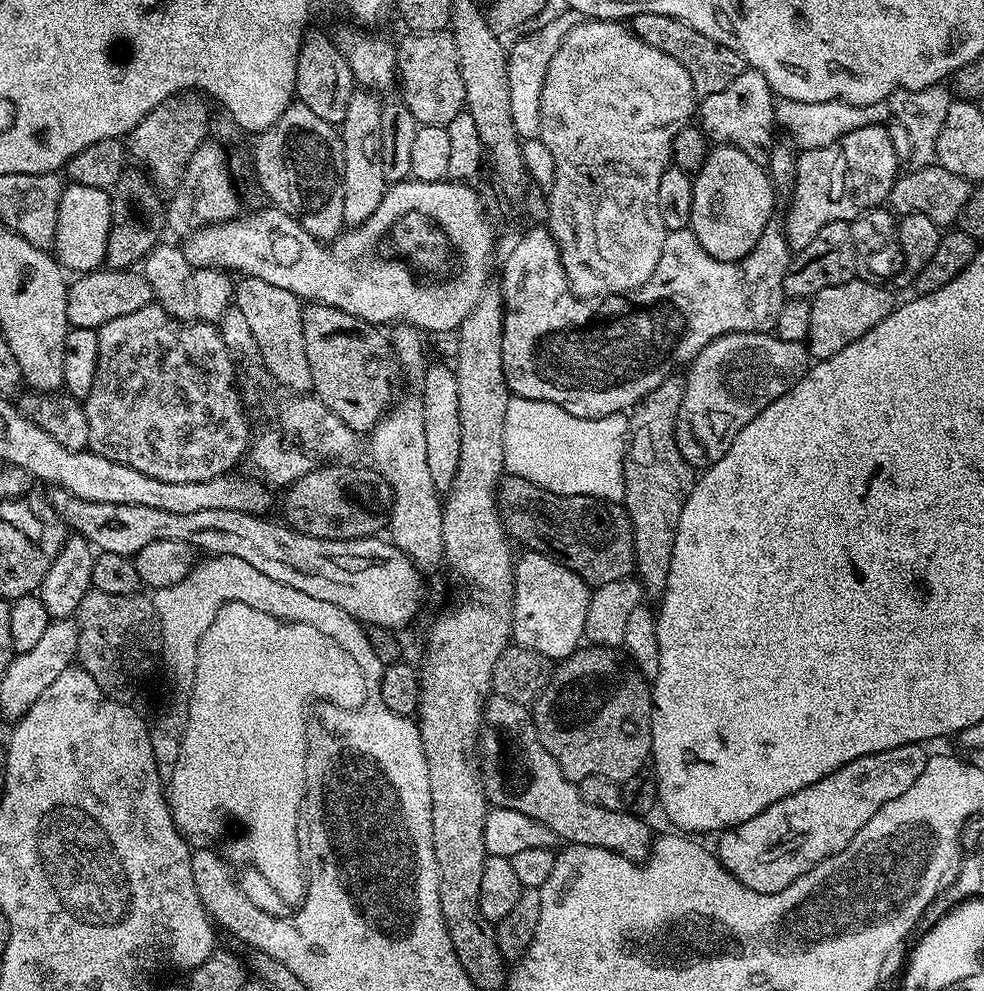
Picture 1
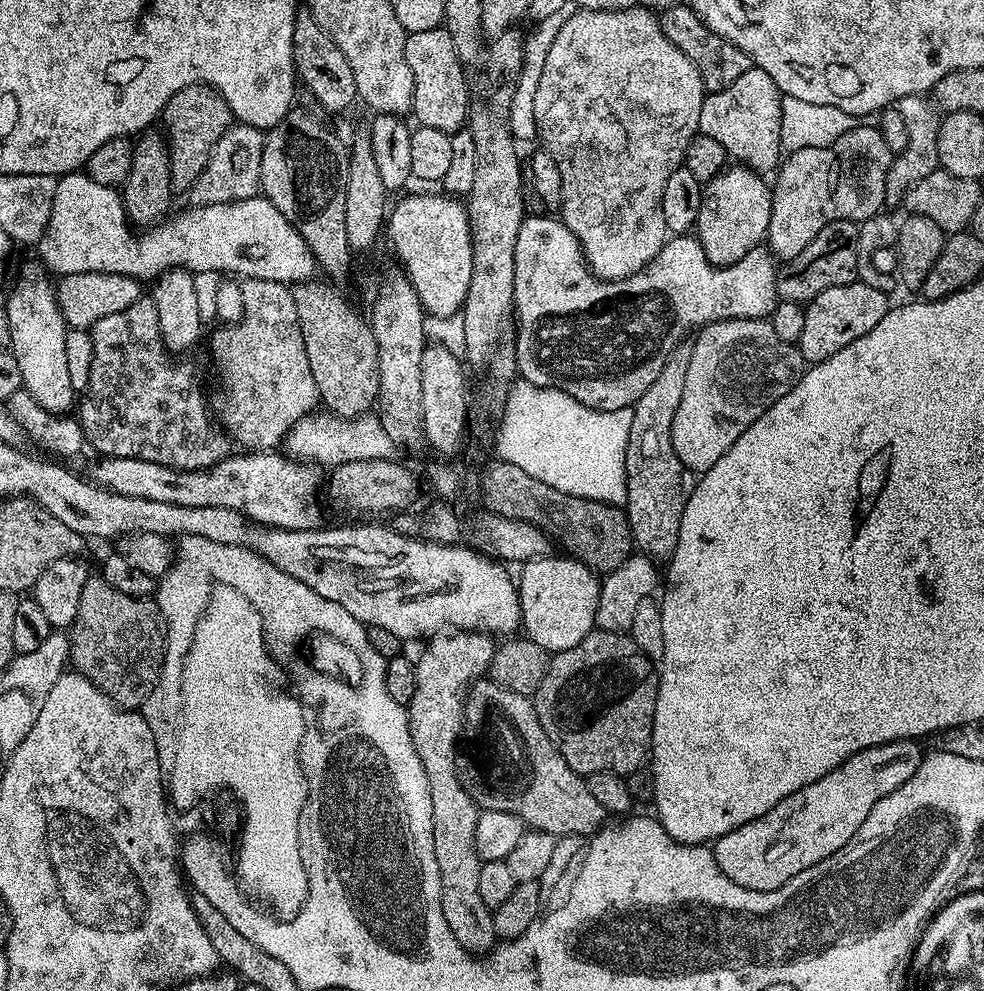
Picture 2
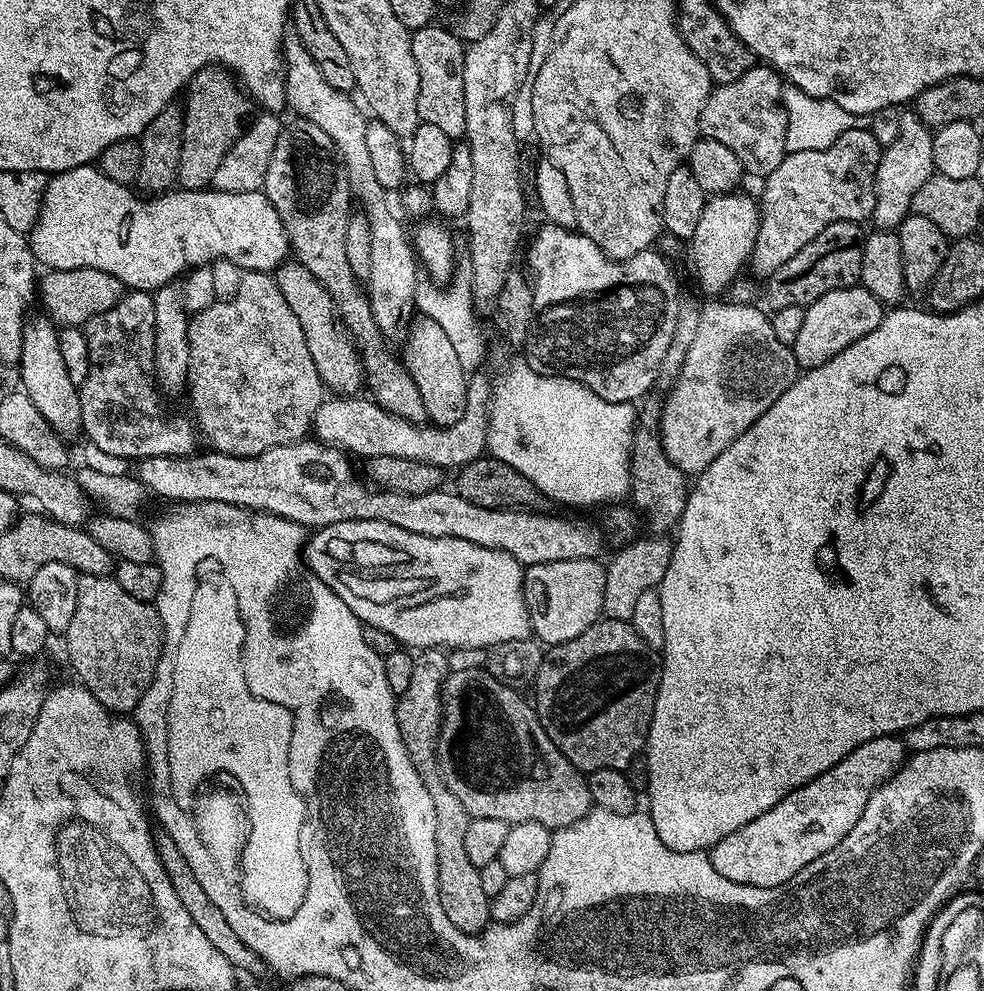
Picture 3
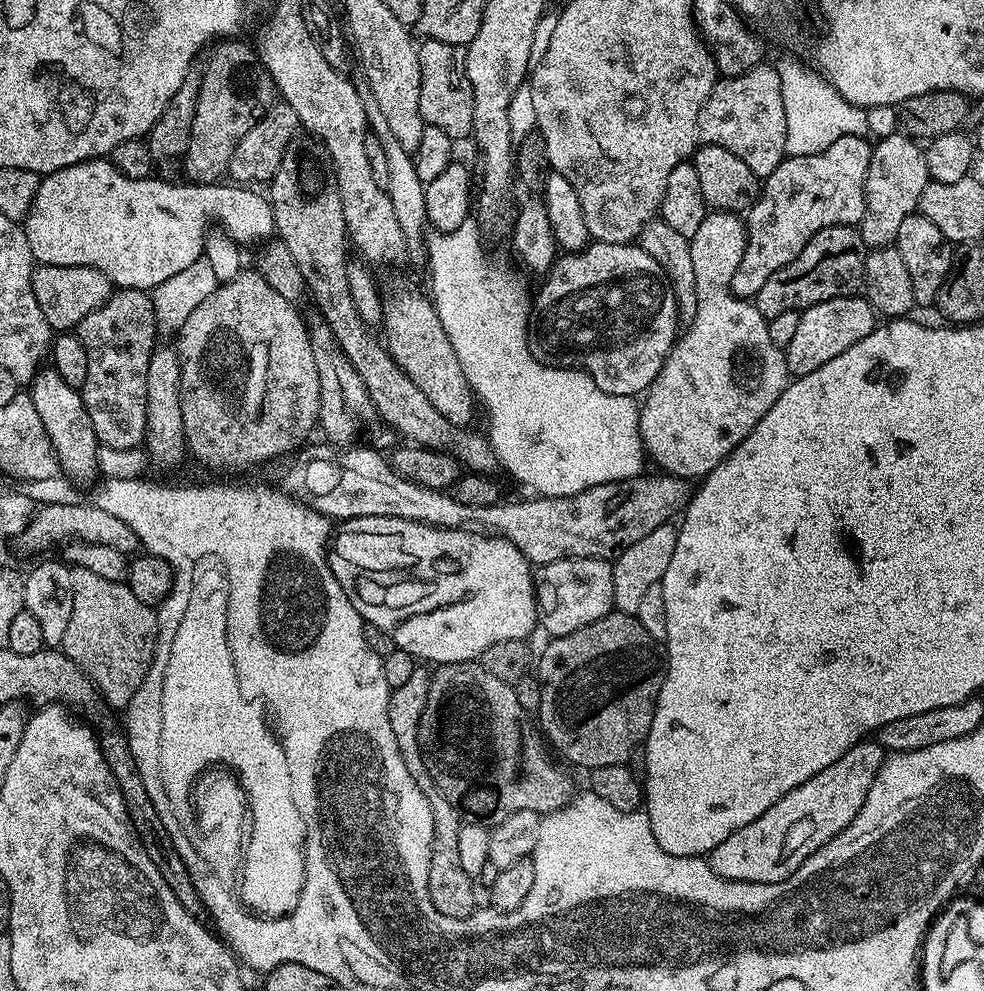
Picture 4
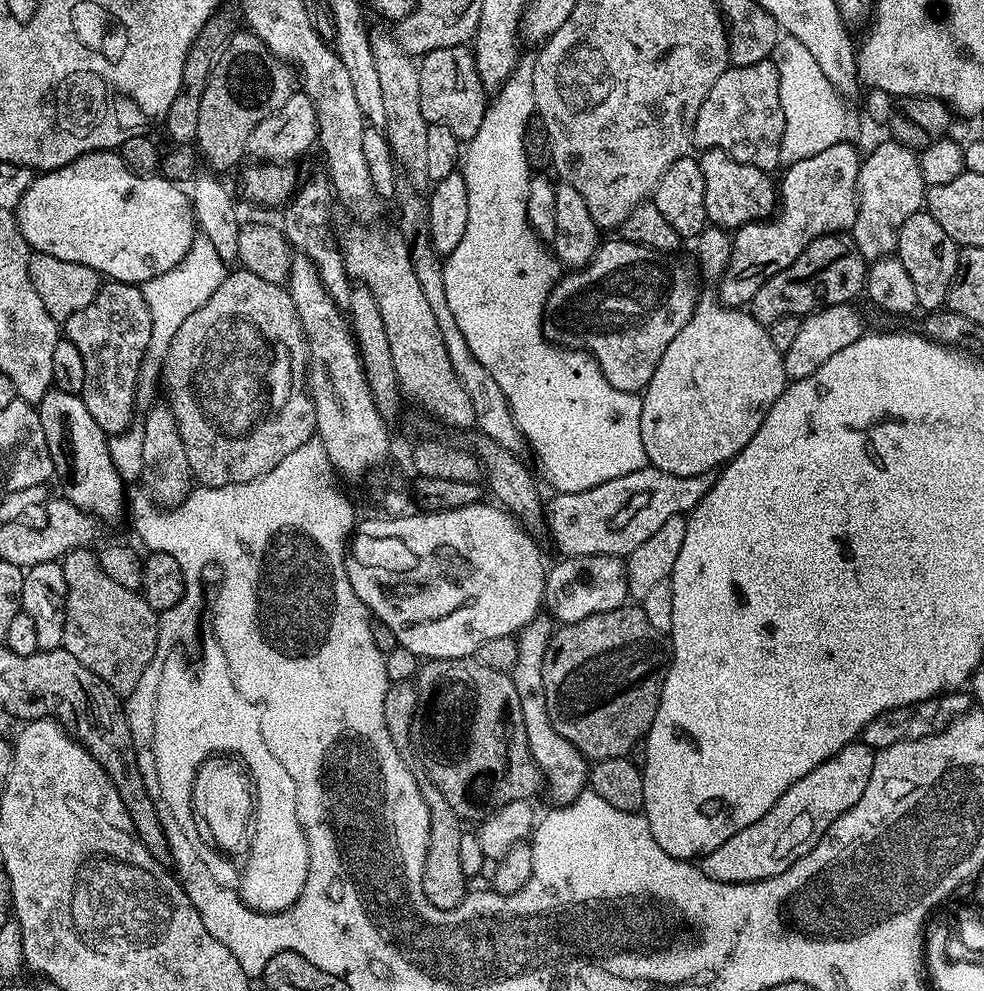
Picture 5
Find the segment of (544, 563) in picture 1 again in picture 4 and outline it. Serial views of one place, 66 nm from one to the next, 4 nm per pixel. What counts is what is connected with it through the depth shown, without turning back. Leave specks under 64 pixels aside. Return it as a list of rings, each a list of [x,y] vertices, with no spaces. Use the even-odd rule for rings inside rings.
[[[570,558],[541,564],[535,569],[534,579],[538,624],[549,632],[549,637],[574,634],[574,630],[582,630],[582,626],[590,626],[590,622],[598,622],[598,618],[613,611],[614,574],[607,559]]]

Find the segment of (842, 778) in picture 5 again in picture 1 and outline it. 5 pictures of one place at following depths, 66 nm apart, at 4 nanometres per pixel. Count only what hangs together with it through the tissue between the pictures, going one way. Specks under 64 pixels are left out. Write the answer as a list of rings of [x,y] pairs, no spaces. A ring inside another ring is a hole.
[[[907,744],[863,756],[774,802],[774,806],[766,806],[762,814],[754,814],[754,818],[724,829],[718,836],[718,859],[724,871],[755,892],[774,894],[786,890],[790,882],[802,878],[802,874],[818,866],[818,862],[846,850],[854,834],[858,834],[886,802],[894,802],[898,794],[914,786],[918,774],[926,770],[929,753],[924,750],[921,745]]]

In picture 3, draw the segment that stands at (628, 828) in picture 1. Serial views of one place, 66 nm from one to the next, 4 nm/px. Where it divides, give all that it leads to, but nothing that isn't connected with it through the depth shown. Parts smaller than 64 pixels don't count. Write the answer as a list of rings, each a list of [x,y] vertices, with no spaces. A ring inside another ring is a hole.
[[[460,668],[457,672],[456,669],[449,671],[440,691],[440,736],[436,739],[436,765],[440,768],[440,777],[446,782],[450,794],[454,794],[454,798],[458,798],[458,802],[462,802],[466,814],[471,819],[498,818],[505,820],[509,826],[522,822],[538,822],[550,830],[565,828],[584,819],[584,815],[593,807],[588,781],[582,775],[580,769],[575,768],[564,757],[562,750],[558,750],[558,746],[554,746],[554,742],[550,742],[546,730],[540,727],[540,720],[536,716],[535,707],[529,701],[527,704],[516,691],[517,689],[513,685],[496,680],[487,670],[479,672],[476,668]]]

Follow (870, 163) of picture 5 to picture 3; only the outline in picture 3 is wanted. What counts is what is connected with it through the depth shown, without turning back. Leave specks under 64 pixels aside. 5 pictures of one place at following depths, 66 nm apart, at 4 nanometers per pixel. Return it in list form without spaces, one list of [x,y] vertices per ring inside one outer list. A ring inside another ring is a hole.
[[[901,111],[900,117],[902,123],[898,138],[894,138],[894,142],[881,151],[874,182],[874,210],[870,220],[880,230],[899,229],[901,222],[912,212],[914,194],[918,194],[922,182],[934,174],[933,129],[926,127],[917,118],[915,111]]]

